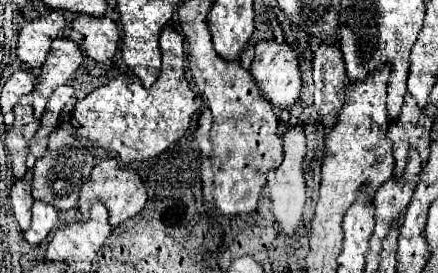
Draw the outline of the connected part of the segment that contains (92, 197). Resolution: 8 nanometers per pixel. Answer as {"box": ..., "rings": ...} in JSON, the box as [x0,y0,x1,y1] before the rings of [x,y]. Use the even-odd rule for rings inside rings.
{"box":[78,159,148,227],"rings":[[[104,159],[102,163],[98,163],[92,169],[86,185],[82,187],[78,209],[84,213],[86,209],[90,209],[90,205],[94,201],[102,201],[108,207],[108,211],[110,211],[110,223],[112,223],[112,227],[116,227],[122,221],[138,215],[144,209],[144,205],[146,205],[146,197],[148,197],[146,195],[146,187],[144,187],[142,179],[138,177],[138,173],[134,169],[122,167],[116,159]]]}

